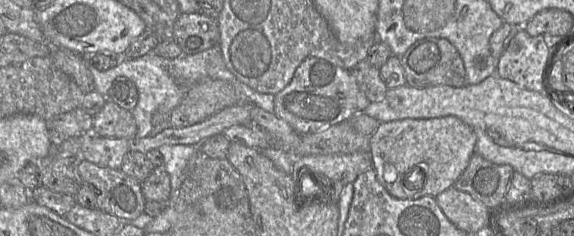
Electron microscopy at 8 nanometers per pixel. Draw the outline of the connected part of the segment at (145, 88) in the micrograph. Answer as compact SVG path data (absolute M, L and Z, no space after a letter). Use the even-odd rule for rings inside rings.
M220 44L205 51L193 55L182 54L174 59L165 59L156 55L153 51L135 59L120 58L119 63L107 71L99 71L88 62L89 70L94 81L94 91L106 97L113 81L118 77L126 77L131 80L138 90L138 103L132 110L137 124L135 138L155 136L170 126L170 116L176 106L179 105L188 89L205 78L219 79L230 83L237 92L241 93L240 103L254 104L263 110L274 113L275 95L259 93L246 84L240 82L226 67ZM161 113L165 120L160 126L153 127L152 115Z

